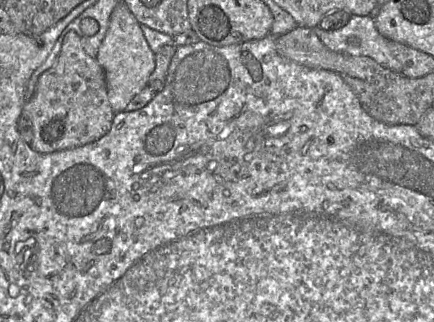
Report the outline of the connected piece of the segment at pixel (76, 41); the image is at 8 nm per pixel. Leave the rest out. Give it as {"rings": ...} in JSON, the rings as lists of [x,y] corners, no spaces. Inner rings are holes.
{"rings":[[[74,31],[65,35],[56,62],[40,75],[33,96],[25,102],[21,115],[26,116],[32,124],[31,147],[39,153],[52,153],[83,146],[99,140],[109,132],[115,113],[108,100],[104,71],[96,58],[84,51],[80,37]]]}

